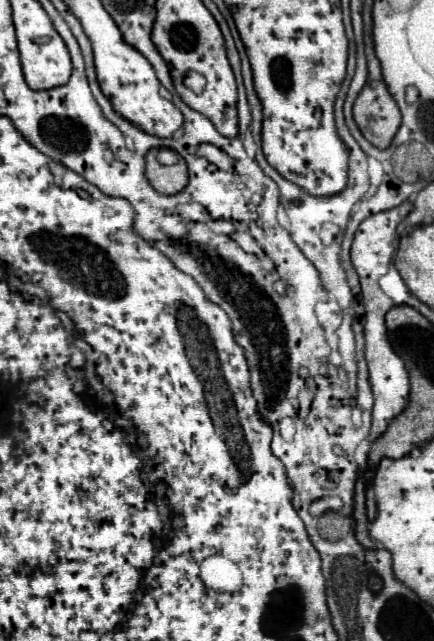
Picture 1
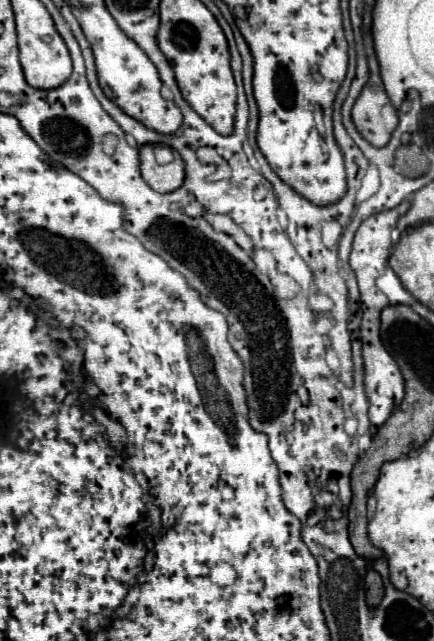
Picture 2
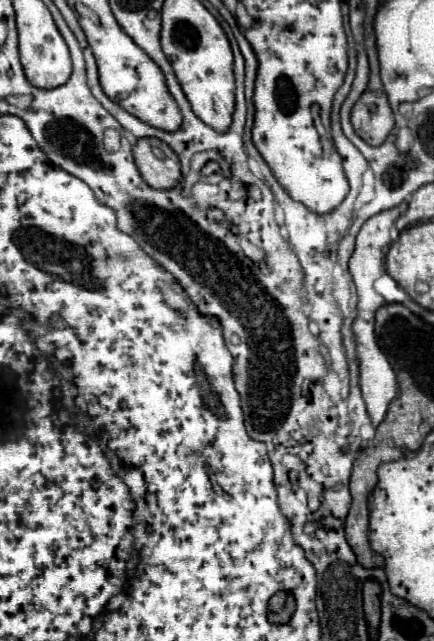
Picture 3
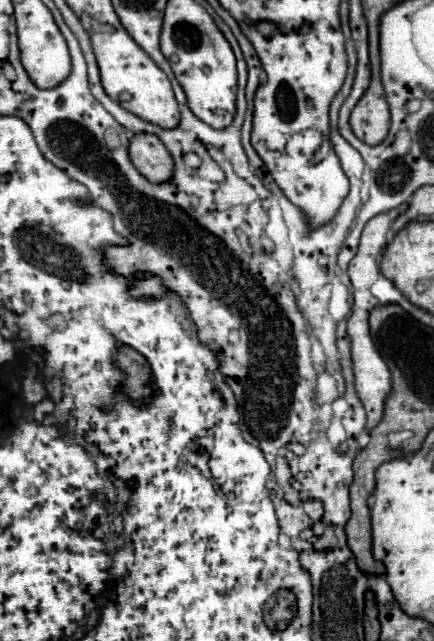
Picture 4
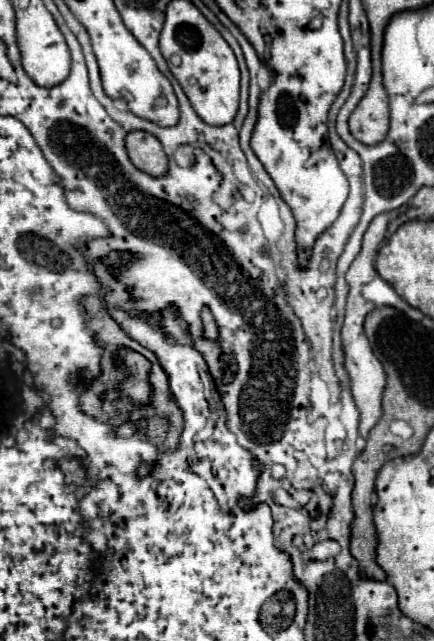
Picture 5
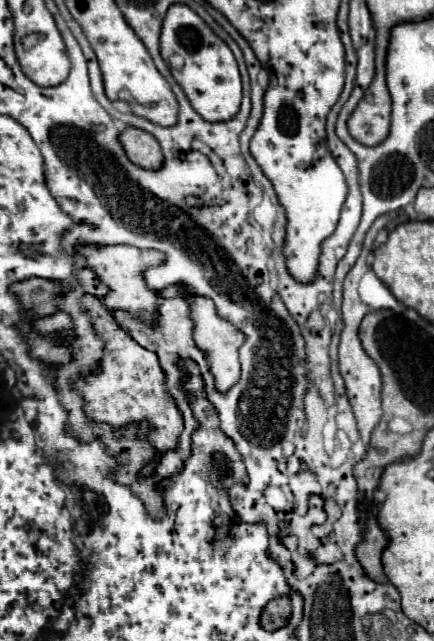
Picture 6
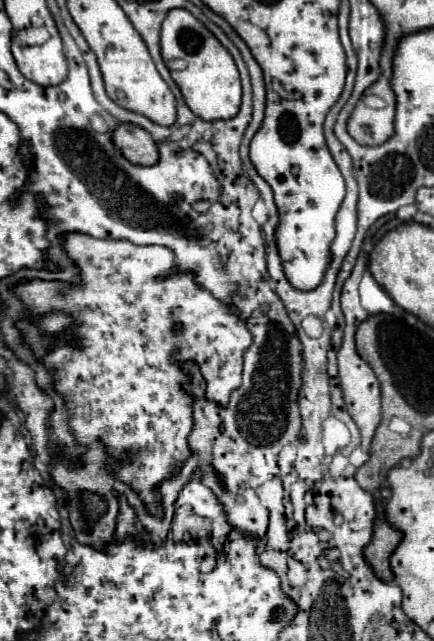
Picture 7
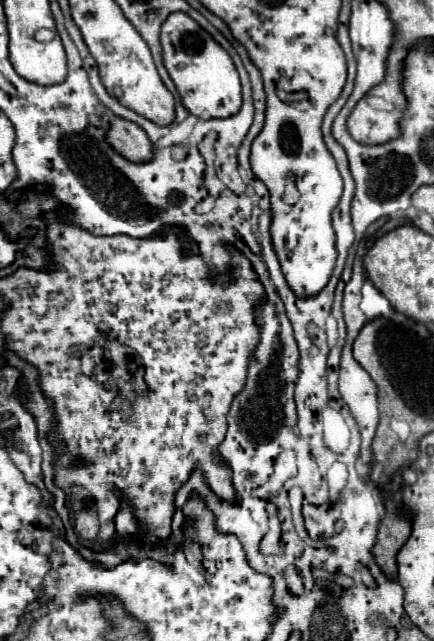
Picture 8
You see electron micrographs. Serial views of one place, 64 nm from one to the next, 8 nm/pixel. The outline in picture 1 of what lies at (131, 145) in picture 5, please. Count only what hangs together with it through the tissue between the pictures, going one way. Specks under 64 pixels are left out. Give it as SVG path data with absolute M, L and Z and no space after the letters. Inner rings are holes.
M150 150L150 154L146 156L146 176L152 184L152 188L160 194L178 194L186 188L188 184L188 170L186 170L186 162L182 158L178 158L176 166L162 166L158 162L158 150Z

